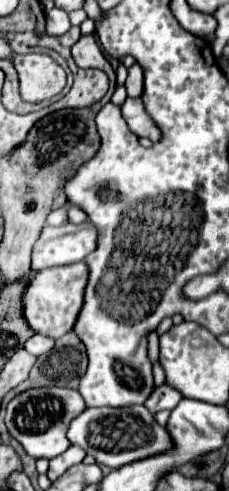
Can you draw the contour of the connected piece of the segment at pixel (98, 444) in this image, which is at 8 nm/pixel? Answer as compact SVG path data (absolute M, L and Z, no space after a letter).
M146 406L126 408L86 408L78 414L68 428L68 440L92 454L98 464L120 468L130 462L162 454L172 448L172 438L164 426L160 426L154 414Z

